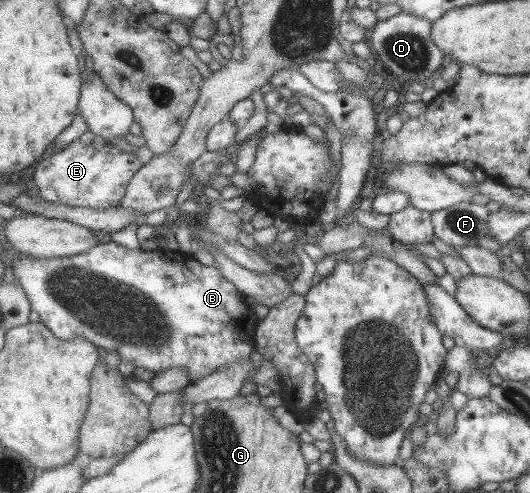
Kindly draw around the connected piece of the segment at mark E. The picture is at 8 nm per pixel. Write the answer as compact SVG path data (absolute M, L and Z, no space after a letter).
M75 141L39 162L33 177L40 195L47 201L105 209L117 207L119 200L126 193L126 185L131 176L141 166L141 160L134 154L123 153L110 145L95 151L91 145L81 146L79 141Z

